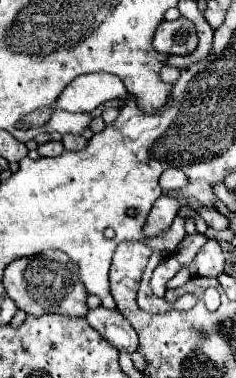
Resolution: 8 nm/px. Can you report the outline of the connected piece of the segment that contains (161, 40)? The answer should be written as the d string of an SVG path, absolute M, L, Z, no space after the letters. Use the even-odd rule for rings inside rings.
M177 18L173 22L161 22L153 38L155 50L163 54L189 54L197 46L195 24L187 18Z

